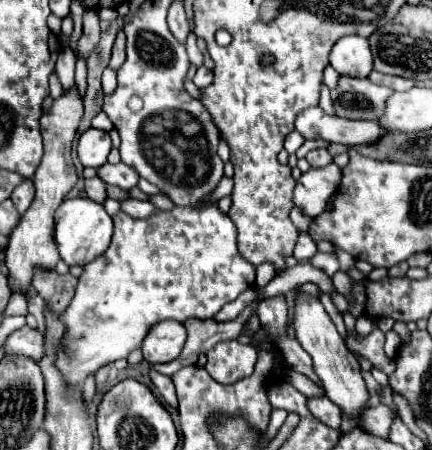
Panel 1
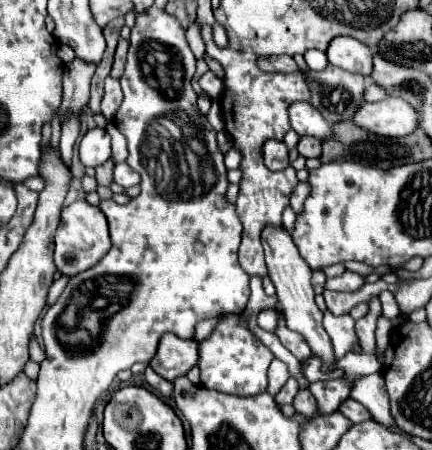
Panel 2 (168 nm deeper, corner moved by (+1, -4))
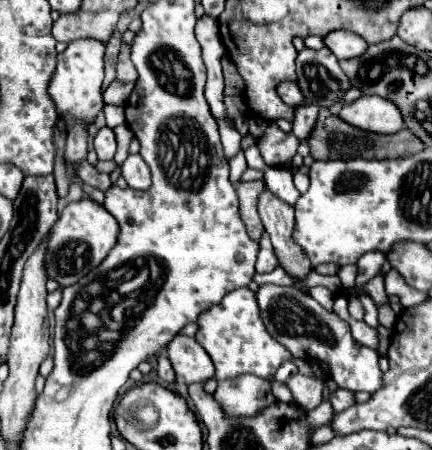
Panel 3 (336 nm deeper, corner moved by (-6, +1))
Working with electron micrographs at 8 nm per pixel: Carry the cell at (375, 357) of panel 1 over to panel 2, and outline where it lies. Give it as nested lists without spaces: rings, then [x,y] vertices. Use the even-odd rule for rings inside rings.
[[[326,311],[324,313],[324,329],[332,339],[336,359],[342,359],[348,353],[348,349],[358,343],[358,337],[354,333],[354,319],[348,313],[334,317],[332,313]]]

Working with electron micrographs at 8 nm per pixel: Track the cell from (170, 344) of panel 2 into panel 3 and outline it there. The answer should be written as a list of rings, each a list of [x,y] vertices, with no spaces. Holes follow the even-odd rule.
[[[183,334],[175,336],[175,340],[171,340],[167,346],[167,358],[171,360],[179,382],[205,382],[215,374],[211,358],[207,352],[203,352],[201,344],[195,338]]]

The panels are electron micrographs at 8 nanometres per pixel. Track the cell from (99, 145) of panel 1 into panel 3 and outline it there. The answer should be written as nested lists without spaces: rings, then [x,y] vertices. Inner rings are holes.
[[[107,126],[101,128],[97,132],[93,144],[95,144],[95,152],[97,152],[99,160],[111,160],[113,158],[117,144],[115,144],[115,134],[113,134],[111,128],[107,128]]]

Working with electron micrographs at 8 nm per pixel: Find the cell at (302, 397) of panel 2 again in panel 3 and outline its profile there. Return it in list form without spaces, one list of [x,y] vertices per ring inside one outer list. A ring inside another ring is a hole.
[[[295,374],[285,384],[293,392],[295,402],[301,408],[305,408],[305,410],[319,406],[319,402],[323,400],[323,382],[317,380],[317,378],[303,376],[303,374]]]

